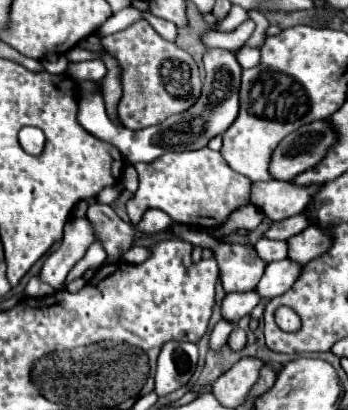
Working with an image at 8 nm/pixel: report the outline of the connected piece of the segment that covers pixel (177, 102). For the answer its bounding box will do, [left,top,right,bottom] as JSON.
[101,21,201,131]

